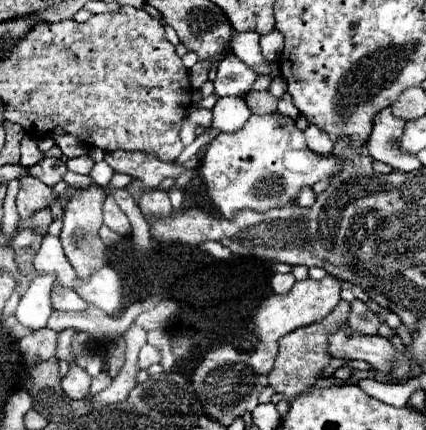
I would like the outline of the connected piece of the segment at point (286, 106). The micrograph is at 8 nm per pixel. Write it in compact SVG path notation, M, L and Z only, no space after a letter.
M284 93L284 95L278 99L278 111L280 111L280 113L286 113L286 115L290 115L290 117L294 117L294 119L300 115L300 111L296 109L296 105L292 103L290 93Z

